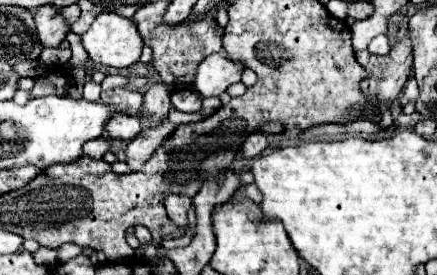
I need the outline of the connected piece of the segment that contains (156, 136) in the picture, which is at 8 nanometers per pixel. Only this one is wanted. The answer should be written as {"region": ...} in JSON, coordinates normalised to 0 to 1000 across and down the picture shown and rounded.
{"region":[[[380,440],[352,469],[325,469],[325,484],[297,513],[288,542],[288,585],[302,622],[320,622],[320,607],[343,578],[343,564],[403,476],[403,455]]]}

